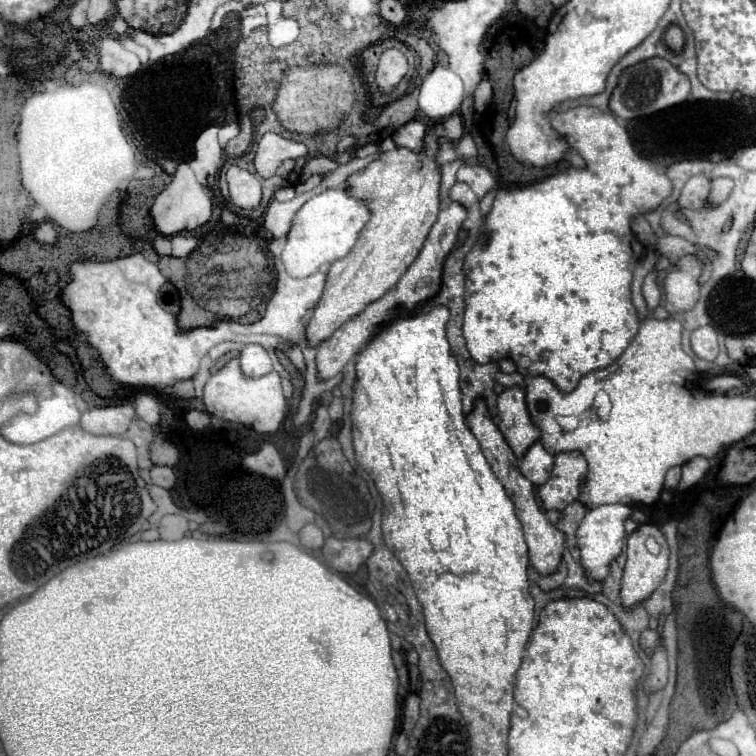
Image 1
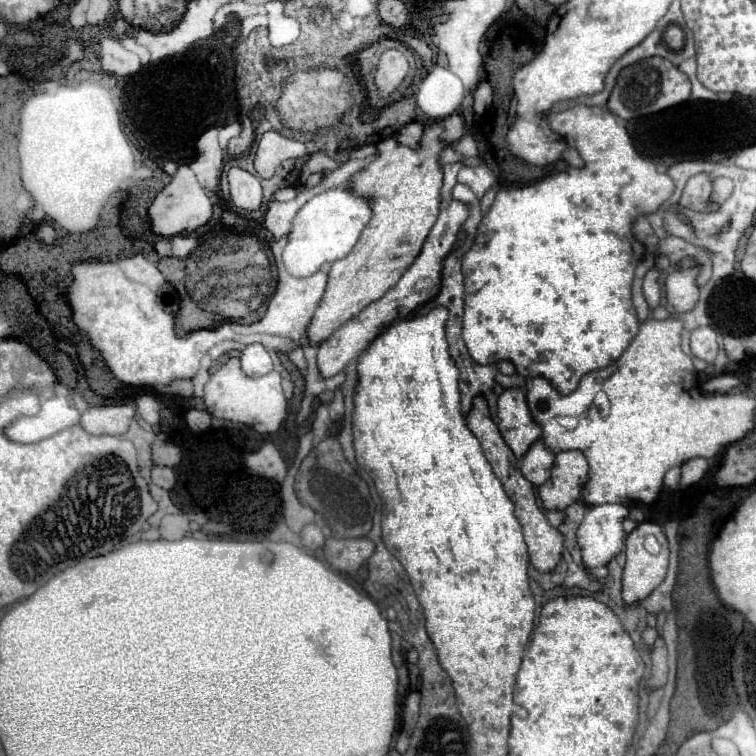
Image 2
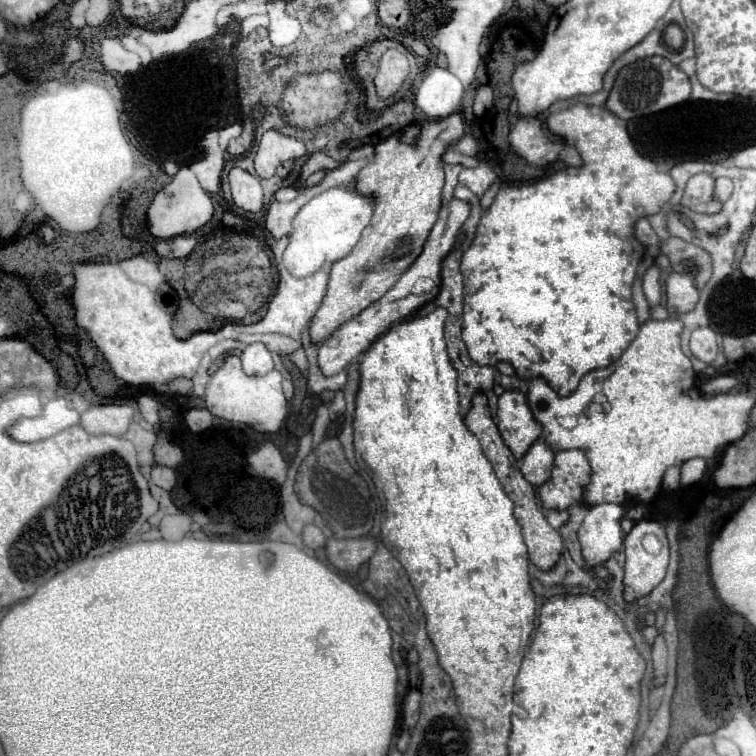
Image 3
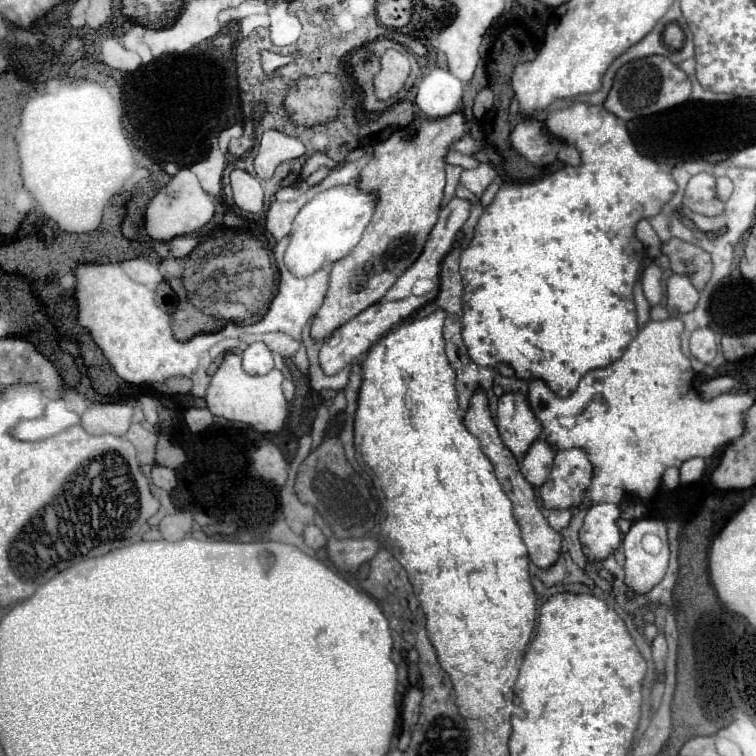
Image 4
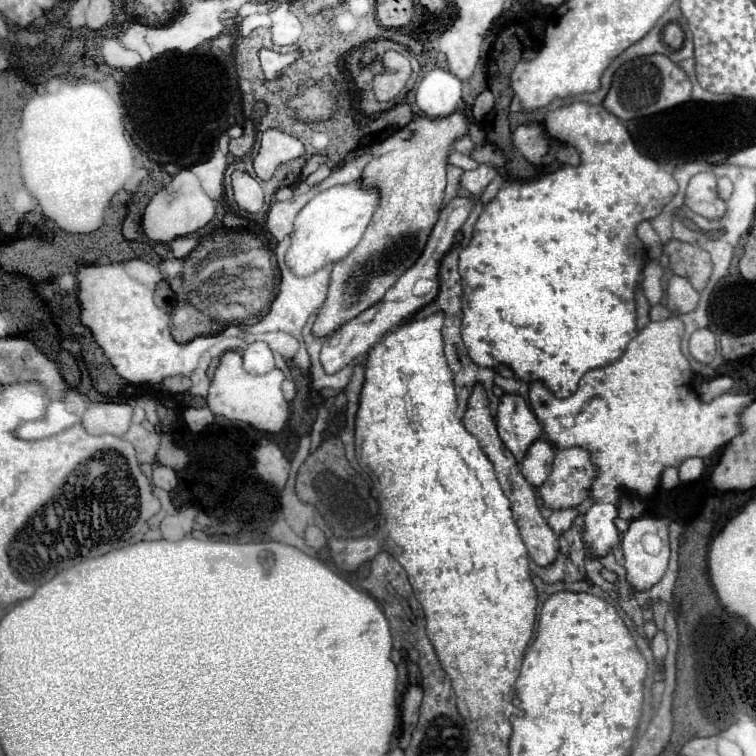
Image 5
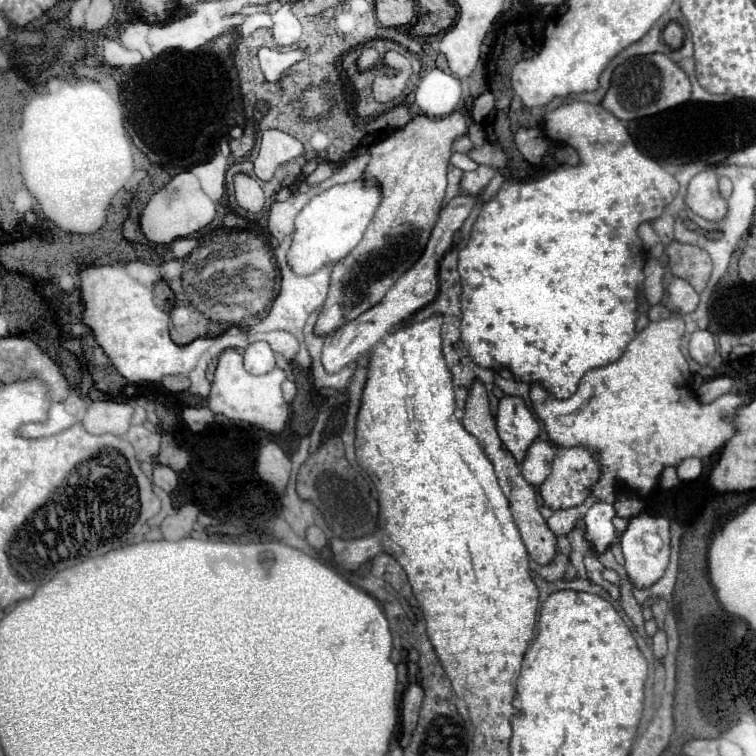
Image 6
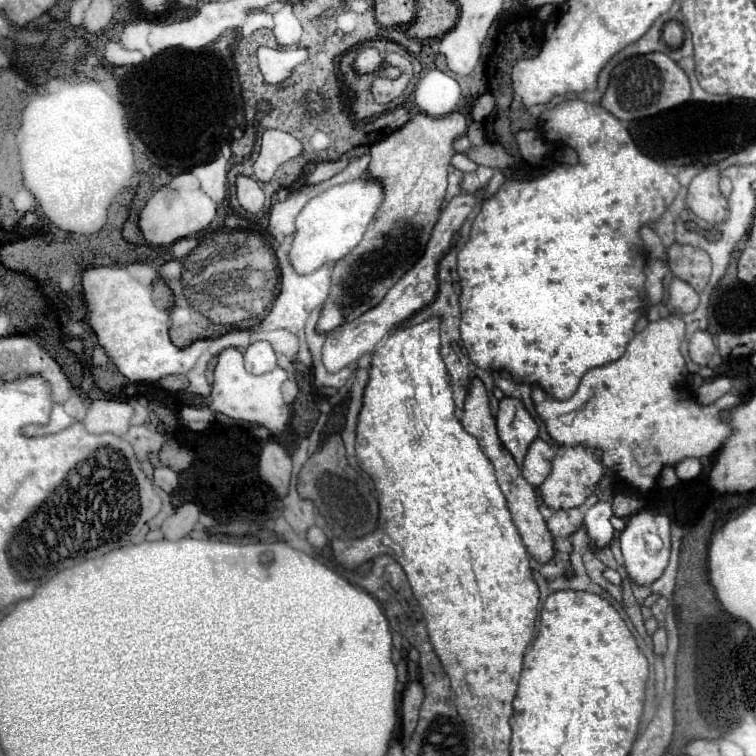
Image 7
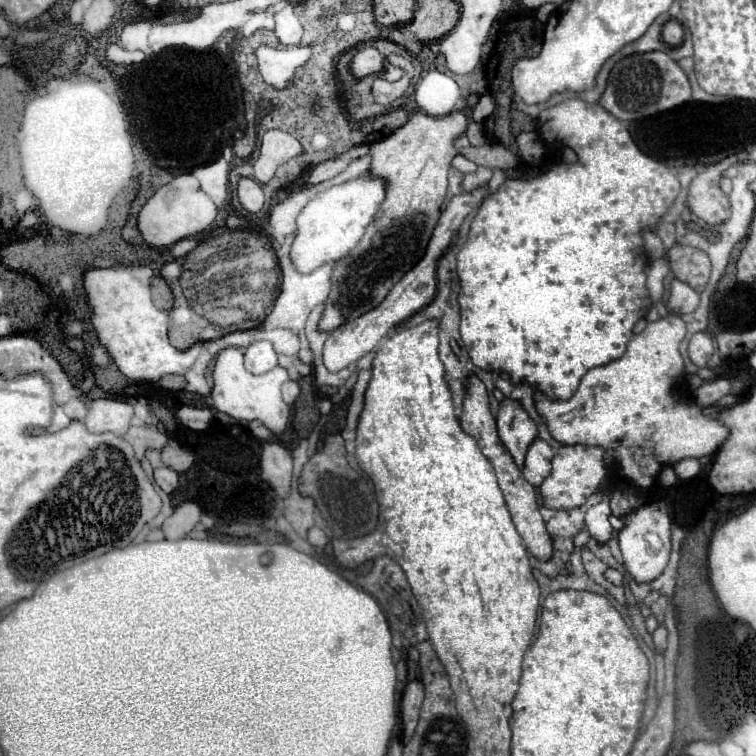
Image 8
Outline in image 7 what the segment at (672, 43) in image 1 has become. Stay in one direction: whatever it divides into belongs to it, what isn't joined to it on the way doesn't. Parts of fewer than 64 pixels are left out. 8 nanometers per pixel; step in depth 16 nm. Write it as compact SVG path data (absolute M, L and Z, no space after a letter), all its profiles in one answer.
M668 22L662 30L662 38L664 42L670 46L670 48L680 48L682 46L682 40L684 40L684 30L678 22Z

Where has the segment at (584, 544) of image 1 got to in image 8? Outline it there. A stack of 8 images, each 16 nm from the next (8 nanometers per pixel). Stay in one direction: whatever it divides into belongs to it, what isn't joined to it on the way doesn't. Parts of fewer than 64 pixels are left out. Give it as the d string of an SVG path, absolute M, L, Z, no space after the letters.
M606 500L594 504L588 512L586 512L586 530L588 534L598 542L598 544L606 544L612 536L612 526L610 526L610 518L612 510L610 504Z

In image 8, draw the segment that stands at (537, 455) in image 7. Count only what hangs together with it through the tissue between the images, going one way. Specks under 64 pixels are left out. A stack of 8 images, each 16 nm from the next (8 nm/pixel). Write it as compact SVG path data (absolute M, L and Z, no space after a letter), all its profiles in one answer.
M536 438L526 454L526 462L522 468L524 478L532 484L532 486L540 486L544 482L544 478L550 472L550 462L554 458L554 450L540 438Z

